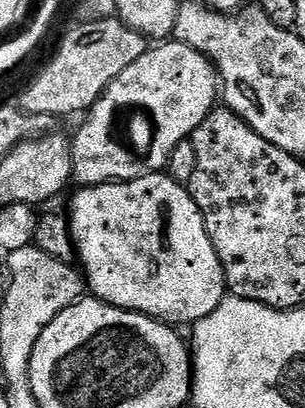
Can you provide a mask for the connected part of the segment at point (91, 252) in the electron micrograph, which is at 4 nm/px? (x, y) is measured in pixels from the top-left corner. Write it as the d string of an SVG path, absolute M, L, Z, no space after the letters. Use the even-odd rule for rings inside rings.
M166 172L146 173L144 177L138 177L132 181L115 181L111 185L84 185L75 192L75 198L71 201L71 238L75 244L75 255L81 272L85 278L85 285L88 290L106 305L112 305L118 309L128 309L130 313L140 313L151 317L154 321L161 321L165 325L180 327L179 325L194 326L195 322L213 315L217 307L228 296L227 280L225 271L221 267L221 259L217 259L217 251L213 251L213 243L205 231L205 219L191 198L191 190L187 185L179 185L174 179L168 177Z

